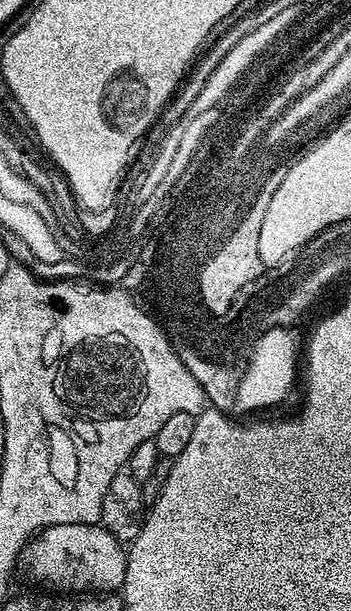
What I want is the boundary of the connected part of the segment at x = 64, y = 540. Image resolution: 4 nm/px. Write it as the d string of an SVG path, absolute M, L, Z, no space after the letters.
M59 523L48 525L28 541L19 561L35 580L50 585L50 590L109 595L124 586L128 558L126 546L100 523Z

